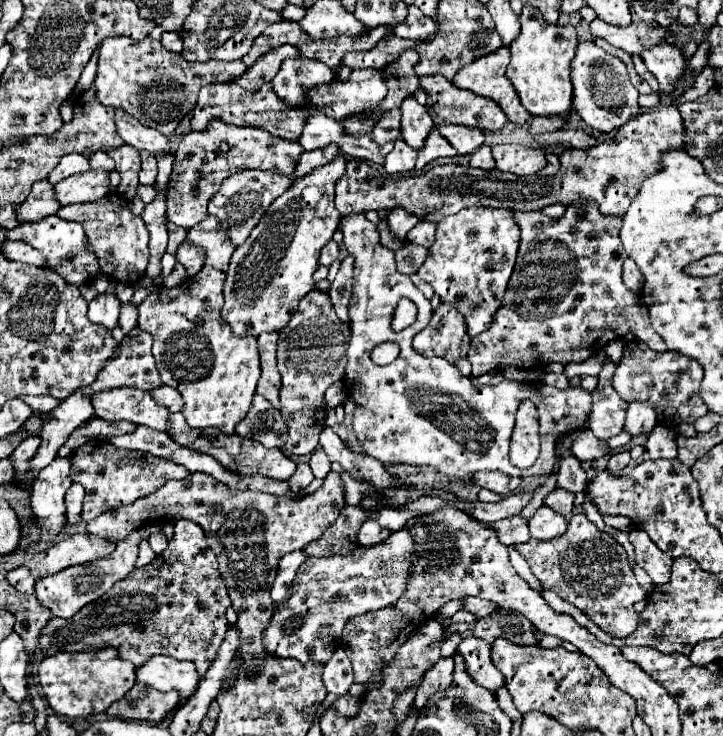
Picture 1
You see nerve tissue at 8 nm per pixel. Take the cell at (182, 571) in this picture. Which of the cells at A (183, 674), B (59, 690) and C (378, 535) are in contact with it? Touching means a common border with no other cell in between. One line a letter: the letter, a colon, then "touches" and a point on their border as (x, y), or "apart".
A: touches (172, 658)
B: touches (96, 650)
C: apart

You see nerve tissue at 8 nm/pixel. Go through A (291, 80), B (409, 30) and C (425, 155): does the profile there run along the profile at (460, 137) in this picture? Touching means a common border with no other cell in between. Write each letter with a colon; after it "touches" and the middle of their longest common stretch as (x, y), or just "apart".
A: apart
B: apart
C: touches (447, 140)

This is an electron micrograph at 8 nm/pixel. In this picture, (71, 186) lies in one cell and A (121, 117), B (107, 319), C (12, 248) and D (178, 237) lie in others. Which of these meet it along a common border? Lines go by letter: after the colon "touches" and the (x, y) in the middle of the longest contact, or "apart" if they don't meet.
A: apart
B: apart
C: apart
D: apart

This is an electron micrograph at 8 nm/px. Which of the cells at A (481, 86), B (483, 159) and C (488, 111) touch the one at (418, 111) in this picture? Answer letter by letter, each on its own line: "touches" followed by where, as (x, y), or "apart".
A: apart
B: apart
C: touches (431, 114)

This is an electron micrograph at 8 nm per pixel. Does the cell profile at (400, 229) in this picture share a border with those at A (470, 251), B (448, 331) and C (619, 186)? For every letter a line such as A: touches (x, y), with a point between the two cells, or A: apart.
A: apart
B: apart
C: touches (404, 210)

